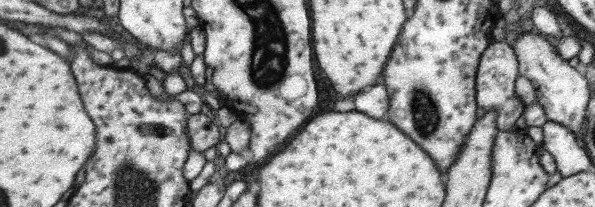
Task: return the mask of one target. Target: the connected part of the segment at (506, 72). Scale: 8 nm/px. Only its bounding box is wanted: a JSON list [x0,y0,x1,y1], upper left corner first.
[475,42,522,130]

